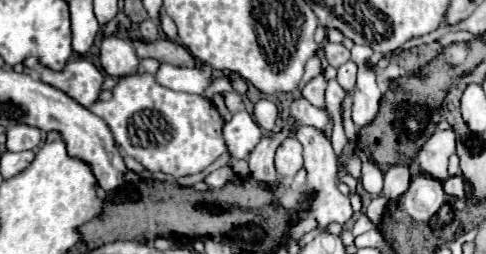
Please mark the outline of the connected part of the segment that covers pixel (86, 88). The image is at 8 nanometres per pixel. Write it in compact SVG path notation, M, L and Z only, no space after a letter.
M26 57L24 65L40 75L40 79L60 91L64 91L68 97L78 101L82 107L90 107L102 87L102 73L84 57L70 59L62 71L52 71L48 67L42 67L38 57Z

